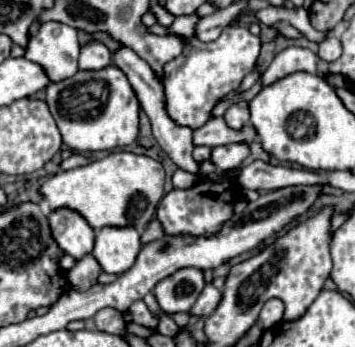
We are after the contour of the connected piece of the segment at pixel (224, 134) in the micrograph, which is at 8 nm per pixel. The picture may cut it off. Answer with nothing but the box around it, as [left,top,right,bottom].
[193,118,255,146]

